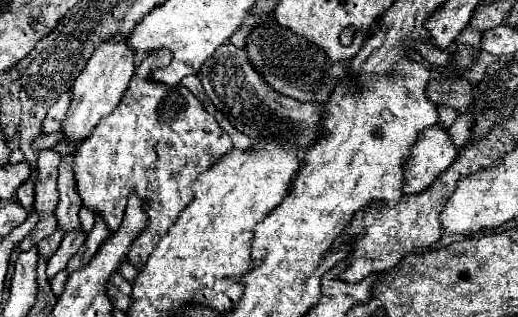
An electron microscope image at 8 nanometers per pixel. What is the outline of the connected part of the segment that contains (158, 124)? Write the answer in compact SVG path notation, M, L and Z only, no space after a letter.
M159 49L151 55L147 55L137 67L131 77L131 83L121 99L121 103L115 107L115 111L99 121L99 127L95 127L93 135L85 139L75 155L75 189L81 197L83 207L93 211L93 215L99 215L103 223L109 227L109 231L117 231L121 225L121 219L125 215L127 197L131 193L137 193L143 205L147 207L149 225L143 233L137 235L137 239L129 247L129 263L131 265L145 265L149 253L155 249L157 241L169 231L169 227L175 223L179 213L191 203L193 199L193 183L195 179L207 171L217 159L221 159L227 151L233 149L231 137L215 123L215 117L209 115L199 99L187 91L187 87L167 87L163 83L149 81L149 71L169 65L171 53L165 49Z

